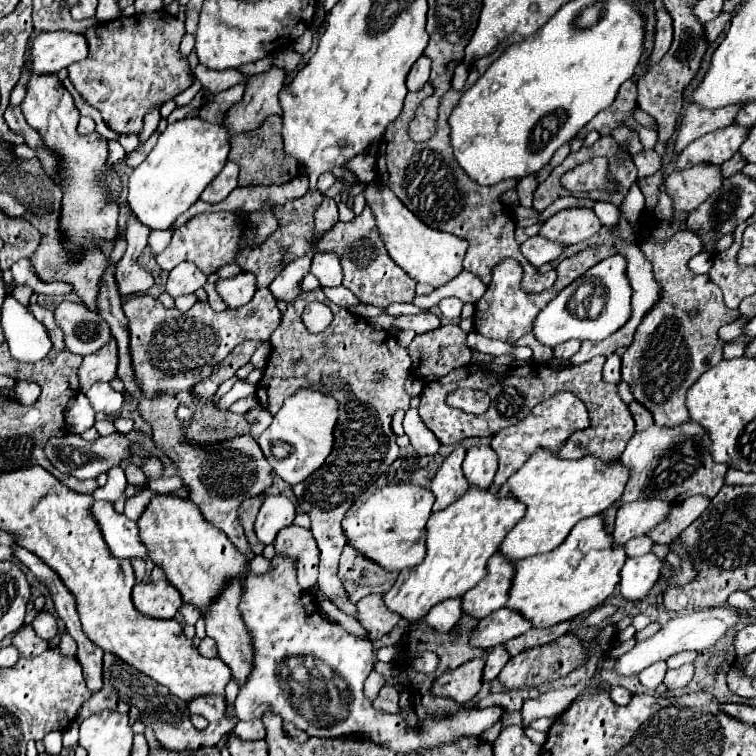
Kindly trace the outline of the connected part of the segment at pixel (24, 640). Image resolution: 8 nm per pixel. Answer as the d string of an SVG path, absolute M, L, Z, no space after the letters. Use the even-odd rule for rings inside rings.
M28 624L22 626L22 628L14 634L12 644L14 644L14 648L20 652L22 658L34 658L34 656L38 656L38 654L42 654L44 650L50 648L50 642L38 638L38 636L34 634L32 626L28 626Z

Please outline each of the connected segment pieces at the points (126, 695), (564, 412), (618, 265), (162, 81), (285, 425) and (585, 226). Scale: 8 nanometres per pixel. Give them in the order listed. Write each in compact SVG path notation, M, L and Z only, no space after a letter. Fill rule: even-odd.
M112 652L104 654L102 680L104 680L102 688L96 694L92 694L92 698L88 702L84 702L84 708L80 708L78 720L88 718L92 712L112 708L112 710L128 714L130 718L140 718L146 726L150 726L156 732L158 742L162 746L166 746L168 750L174 750L174 752L194 752L194 750L200 750L200 748L212 748L222 738L222 734L230 732L236 724L236 716L232 712L232 706L228 706L228 712L232 714L232 718L228 718L226 722L208 724L206 730L194 728L190 718L188 718L188 708L178 696L174 696L166 686L158 684L156 680L144 676L136 668L132 668L130 664L120 660Z
M560 392L556 396L552 396L546 402L540 402L526 418L522 418L518 424L504 428L500 432L496 432L492 436L490 446L496 450L500 462L498 462L498 472L494 476L494 484L500 488L524 462L526 458L536 450L536 448L550 448L554 452L558 452L558 448L562 446L562 442L580 428L586 428L586 424L590 424L588 420L588 412L586 406L582 404L580 398L576 398L570 392Z
M614 254L602 262L598 262L594 268L590 268L584 276L580 276L578 280L574 280L570 286L566 286L552 302L546 304L546 308L538 314L536 322L534 322L534 336L546 344L546 346L558 346L560 342L566 342L566 340L604 340L608 336L612 336L614 332L618 332L626 320L630 320L630 312L632 312L632 286L626 278L626 258L622 254ZM596 278L604 288L606 288L606 304L604 304L604 310L602 314L596 318L596 320L590 320L590 318L578 318L572 310L570 310L570 300L572 300L572 294L574 290L584 282L584 280L592 280Z
M162 10L152 14L134 14L130 18L120 16L116 20L100 24L98 28L86 30L84 34L90 52L86 60L74 62L68 68L70 80L78 88L78 92L88 100L88 104L98 108L104 122L118 134L140 134L142 118L152 106L164 104L166 100L178 96L192 84L192 78L188 76L188 60L178 52L180 40L184 36L184 22Z
M298 390L290 396L274 422L262 432L258 444L272 466L272 470L288 484L298 484L306 480L314 470L318 470L328 458L334 444L334 424L338 418L338 402L332 396L314 390Z
M566 208L550 216L542 228L540 236L554 240L558 244L578 244L590 240L602 228L598 216L590 208Z

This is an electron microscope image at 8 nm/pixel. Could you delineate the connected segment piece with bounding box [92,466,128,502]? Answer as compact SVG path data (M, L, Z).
M116 466L116 468L110 470L106 486L97 488L92 496L95 500L112 500L112 502L116 502L118 498L124 496L126 484L128 482L126 482L126 476L124 476L124 468L122 466Z

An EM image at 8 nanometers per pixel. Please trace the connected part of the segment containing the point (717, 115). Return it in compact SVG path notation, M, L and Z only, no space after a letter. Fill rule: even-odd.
M698 104L688 106L688 110L684 112L684 118L682 118L682 124L678 128L676 152L684 150L692 140L696 140L708 132L730 126L734 122L734 116L742 110L742 106L744 104L730 104L726 108L714 108L714 110L698 108Z

